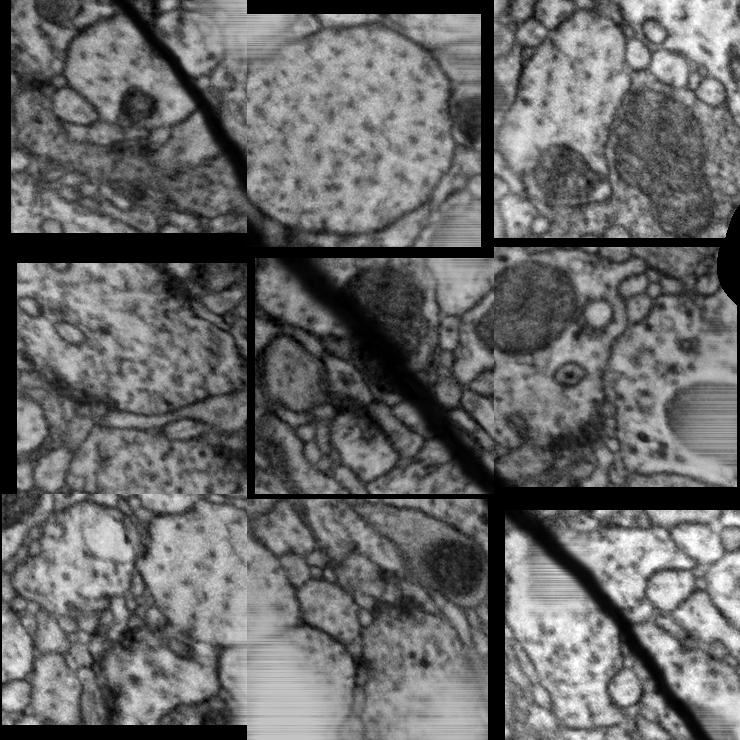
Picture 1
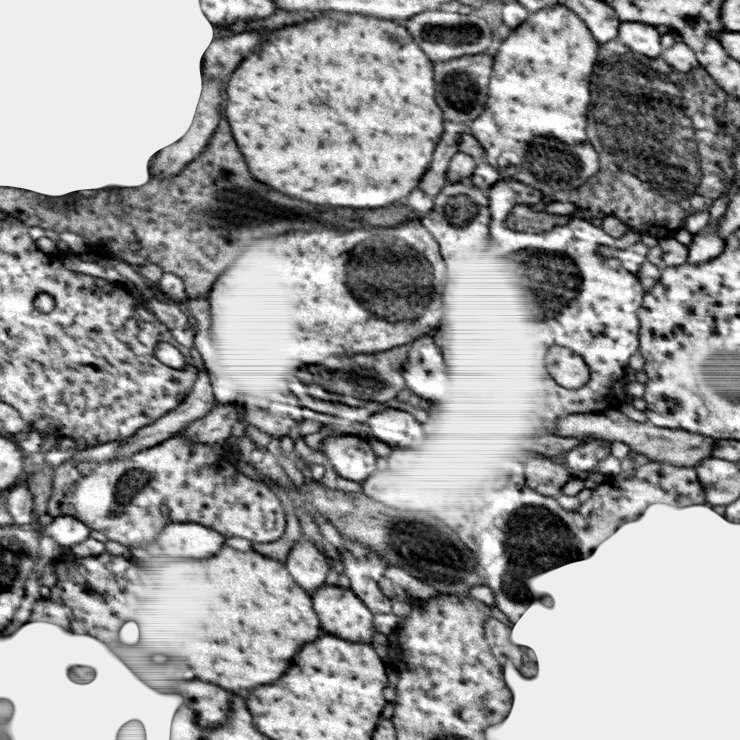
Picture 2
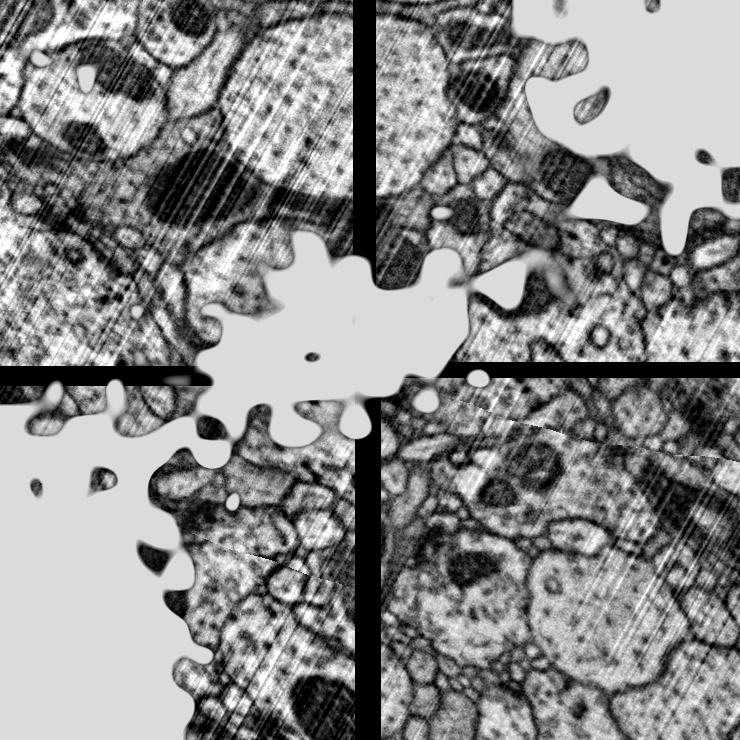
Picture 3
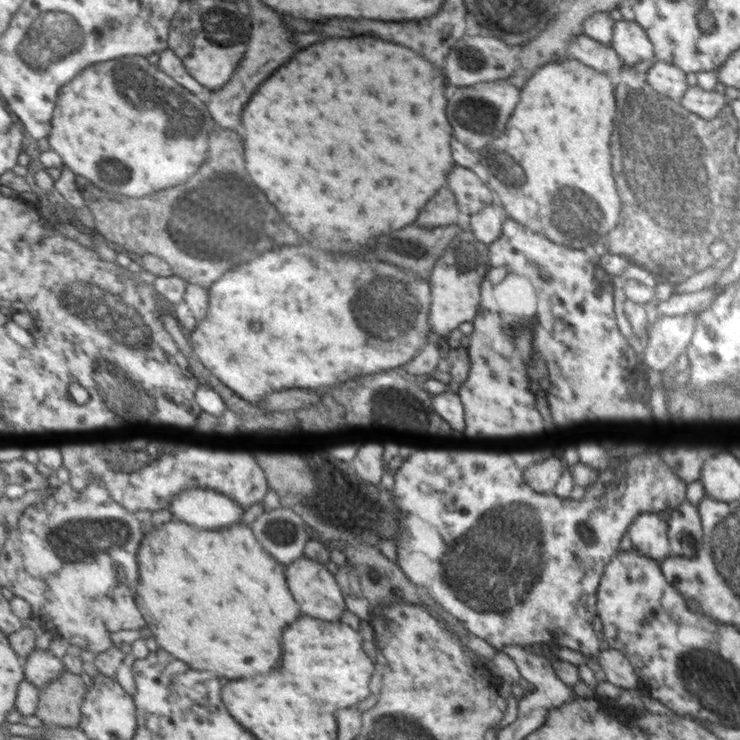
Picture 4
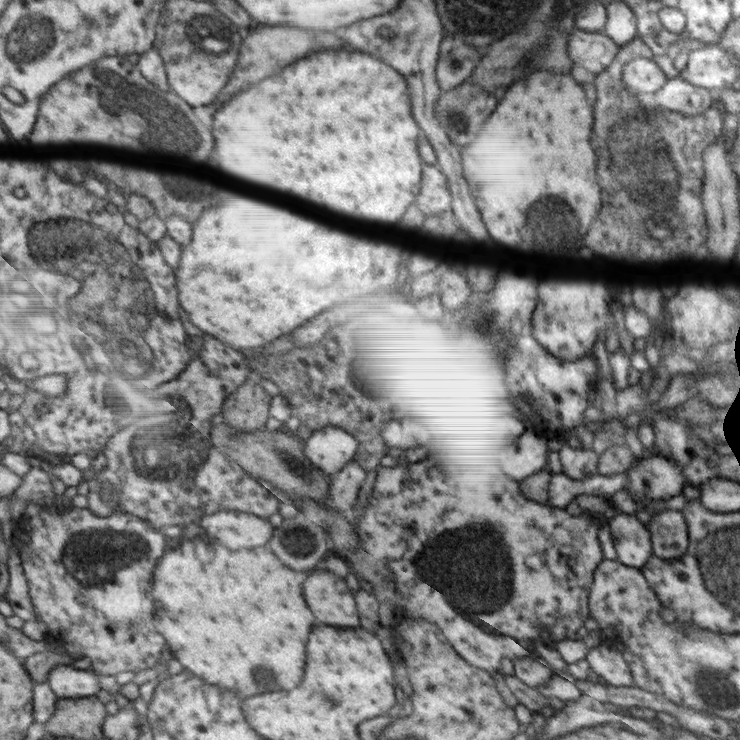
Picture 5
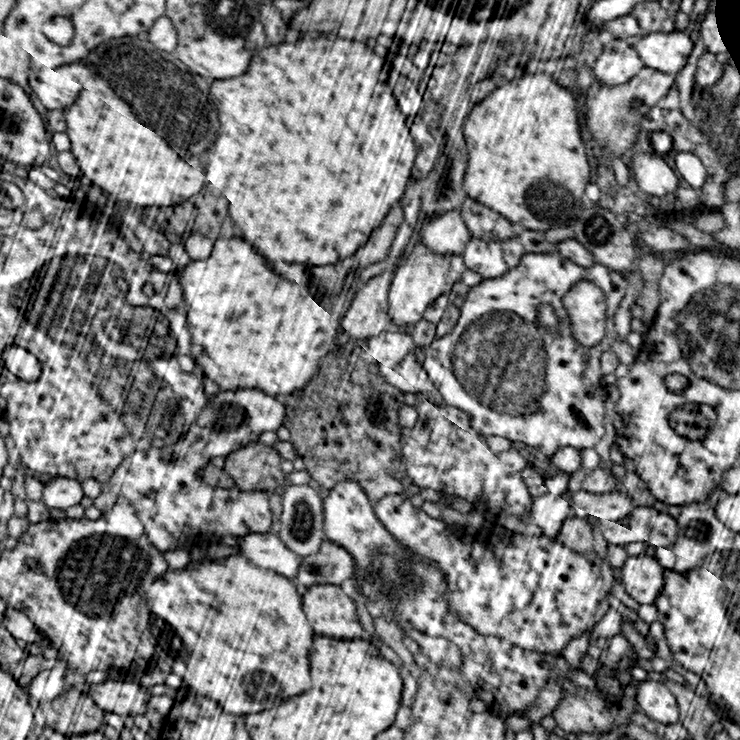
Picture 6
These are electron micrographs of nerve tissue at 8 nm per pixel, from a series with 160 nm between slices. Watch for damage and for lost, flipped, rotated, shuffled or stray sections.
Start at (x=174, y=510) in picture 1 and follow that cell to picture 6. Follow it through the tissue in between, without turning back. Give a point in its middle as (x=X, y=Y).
(x=266, y=550)

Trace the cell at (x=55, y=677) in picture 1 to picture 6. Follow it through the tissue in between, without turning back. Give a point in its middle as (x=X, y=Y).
(x=74, y=713)

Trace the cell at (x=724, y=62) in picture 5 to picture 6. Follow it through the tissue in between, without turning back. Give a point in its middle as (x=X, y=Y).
(x=669, y=52)

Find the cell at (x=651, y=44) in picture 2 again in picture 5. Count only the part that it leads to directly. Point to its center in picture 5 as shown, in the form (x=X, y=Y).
(x=643, y=75)

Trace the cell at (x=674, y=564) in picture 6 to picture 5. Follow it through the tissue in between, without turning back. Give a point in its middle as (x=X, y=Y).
(x=671, y=539)

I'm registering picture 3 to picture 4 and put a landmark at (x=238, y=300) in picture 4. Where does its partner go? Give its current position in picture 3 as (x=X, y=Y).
(x=207, y=267)

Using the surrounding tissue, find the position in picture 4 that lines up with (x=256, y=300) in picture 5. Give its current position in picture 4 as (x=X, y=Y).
(x=268, y=356)

